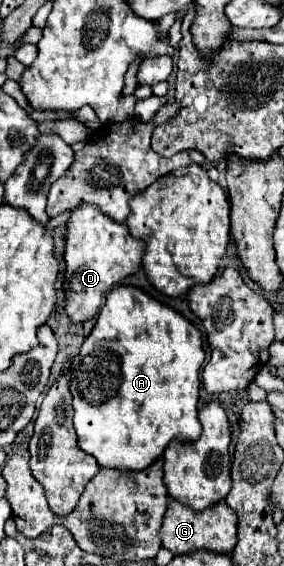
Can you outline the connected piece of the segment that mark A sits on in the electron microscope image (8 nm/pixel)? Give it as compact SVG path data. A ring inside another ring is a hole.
M119 286L115 290L111 290L107 294L107 302L99 312L97 324L93 328L93 332L85 338L81 352L77 354L77 358L71 362L71 370L69 370L69 378L71 378L71 396L73 396L73 424L75 424L75 432L77 432L77 442L79 448L91 456L95 456L97 464L101 468L117 468L123 472L133 472L133 470L145 470L147 466L151 466L157 458L163 456L165 448L169 446L171 440L179 440L179 442L195 442L201 434L201 424L197 418L197 402L199 402L199 370L201 364L205 360L205 352L203 352L203 340L199 330L187 322L179 312L163 306L161 302L153 300L151 296L147 296L145 292L141 292L139 288L133 286Z

